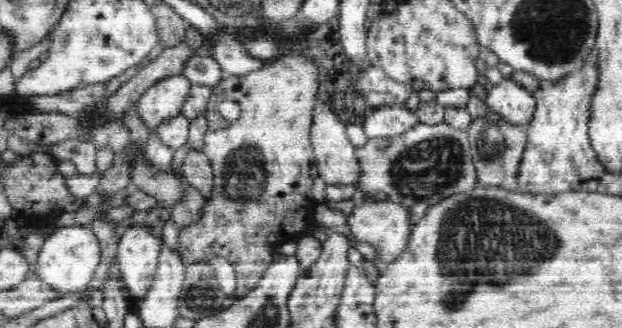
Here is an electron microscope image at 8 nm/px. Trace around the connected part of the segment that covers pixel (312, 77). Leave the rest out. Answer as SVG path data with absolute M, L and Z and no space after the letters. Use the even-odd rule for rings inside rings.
M284 55L280 61L263 66L246 75L226 75L212 87L205 114L208 129L204 135L203 152L210 160L214 172L211 198L205 199L203 214L199 220L179 231L178 245L187 265L206 261L208 257L223 257L235 267L237 287L234 297L244 297L253 291L262 275L273 262L272 251L288 241L297 242L317 223L314 220L314 202L308 196L314 180L319 177L312 144L312 123L318 91L318 71L304 55ZM222 101L234 101L240 107L240 115L226 122L220 115Z

